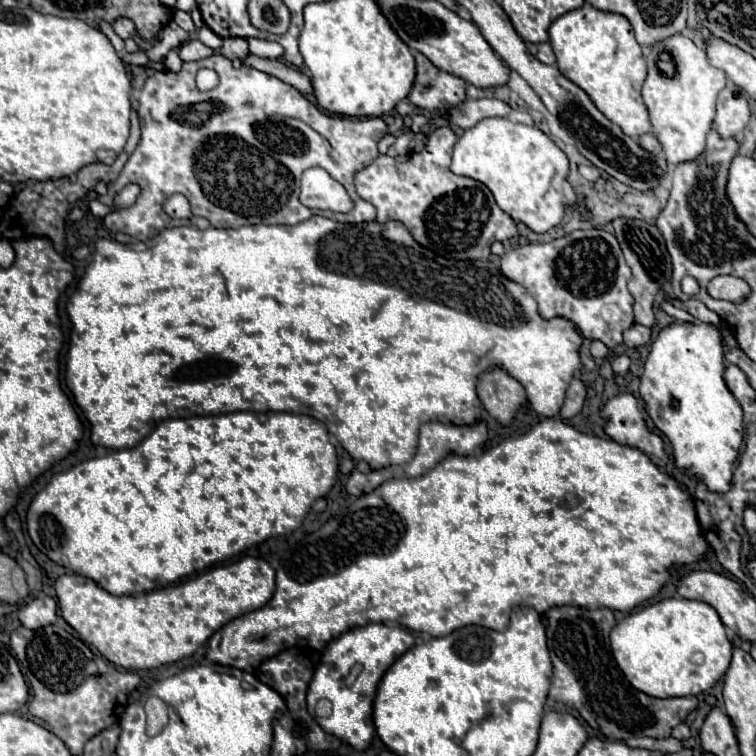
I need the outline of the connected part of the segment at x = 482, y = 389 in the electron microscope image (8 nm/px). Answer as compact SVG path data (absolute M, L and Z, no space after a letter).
M501 368L485 372L477 386L481 404L503 426L509 426L521 406L527 404L523 386Z

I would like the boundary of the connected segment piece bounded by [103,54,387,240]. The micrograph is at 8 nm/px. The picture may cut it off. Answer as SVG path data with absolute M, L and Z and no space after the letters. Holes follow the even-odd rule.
M213 54L201 62L185 62L179 72L161 70L147 78L143 90L139 92L137 114L141 122L141 140L135 152L129 156L117 182L109 184L109 194L103 198L103 202L111 206L113 196L131 182L141 186L141 194L131 208L123 208L105 216L105 226L113 232L125 232L135 240L147 240L165 228L187 226L189 220L173 220L165 214L163 202L171 194L183 194L191 204L191 212L195 216L207 218L215 228L239 228L247 224L299 224L315 214L347 224L375 220L375 206L357 196L353 174L379 156L377 142L387 134L387 124L383 122L383 118L341 118L337 114L325 114L293 86L251 66L233 68L231 60L221 54ZM199 68L211 68L219 74L217 88L209 92L197 90L195 74ZM313 166L323 168L325 172L329 172L331 178L341 178L341 184L355 202L355 208L351 212L319 212L309 210L299 202L301 174Z

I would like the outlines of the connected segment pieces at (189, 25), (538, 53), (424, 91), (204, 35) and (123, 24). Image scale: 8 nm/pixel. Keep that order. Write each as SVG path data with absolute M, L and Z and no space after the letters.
M177 10L175 12L175 16L173 16L173 20L183 28L183 30L187 30L191 36L195 36L195 32L197 32L197 26L193 24L193 20L191 20L191 16L187 14L187 12L181 12L181 10Z
M545 42L545 44L529 44L527 48L529 48L531 54L533 54L535 58L539 58L541 62L545 62L545 64L555 64L555 54L553 54L553 48L551 48L549 42Z
M413 52L417 60L417 76L407 100L421 110L447 110L465 102L465 80L435 68L421 52Z
M201 26L197 38L199 38L205 46L209 46L209 48L213 48L213 50L219 50L219 48L223 46L223 38L217 36L209 26Z
M117 18L113 22L113 30L125 40L125 38L131 38L135 34L135 24L129 18Z

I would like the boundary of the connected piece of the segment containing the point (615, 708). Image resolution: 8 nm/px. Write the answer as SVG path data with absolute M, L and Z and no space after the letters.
M551 608L543 614L543 624L553 662L553 694L549 692L549 698L575 708L591 728L601 730L609 740L625 742L631 736L669 738L671 728L697 708L699 702L695 696L661 700L635 690L625 680L609 646L609 632L615 626L615 616L609 608Z

